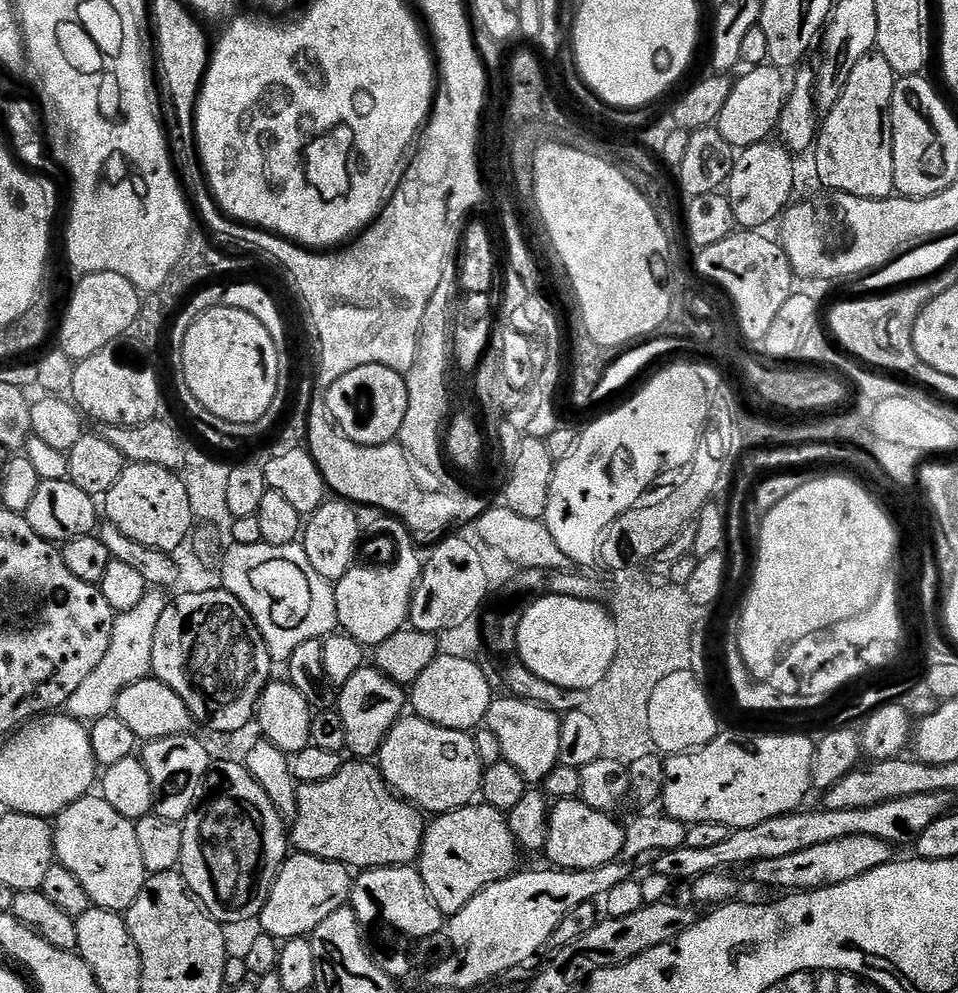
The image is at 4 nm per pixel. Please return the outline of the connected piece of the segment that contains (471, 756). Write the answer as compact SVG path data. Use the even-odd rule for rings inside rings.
M408 714L384 739L378 753L378 767L395 795L425 813L439 814L464 808L480 796L486 766L478 758L475 739L469 733L446 730Z

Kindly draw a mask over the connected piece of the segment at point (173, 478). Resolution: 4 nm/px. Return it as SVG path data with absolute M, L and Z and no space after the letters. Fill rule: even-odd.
M129 463L122 478L110 486L102 498L102 512L107 523L113 524L134 542L156 551L175 553L175 548L185 547L186 541L193 534L189 495L183 479L173 469L154 466L153 464Z

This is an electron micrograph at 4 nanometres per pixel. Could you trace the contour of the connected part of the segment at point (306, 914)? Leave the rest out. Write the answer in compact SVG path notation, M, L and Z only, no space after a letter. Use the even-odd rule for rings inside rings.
M305 852L289 855L272 889L266 906L260 912L258 924L267 935L275 936L277 941L292 940L295 936L308 936L318 926L318 922L330 918L334 910L345 907L352 894L353 873L347 864L333 860L323 860Z

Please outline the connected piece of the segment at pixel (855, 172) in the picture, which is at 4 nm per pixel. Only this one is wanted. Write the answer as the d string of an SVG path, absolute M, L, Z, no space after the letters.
M878 51L867 52L850 70L838 102L823 117L814 145L816 176L840 196L887 200L896 192L892 149L892 95L898 77Z

